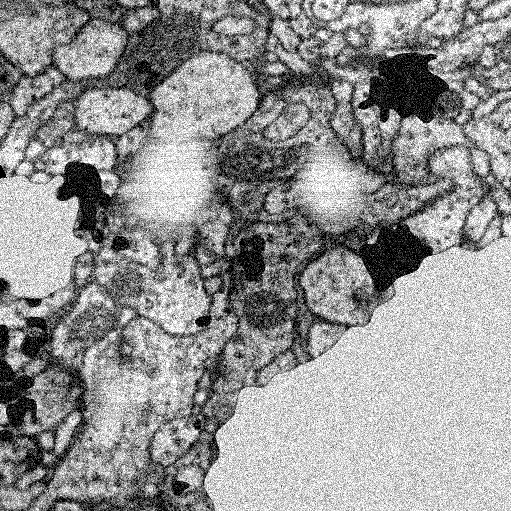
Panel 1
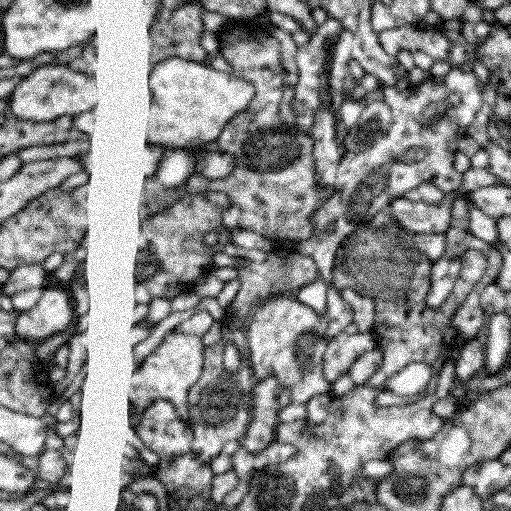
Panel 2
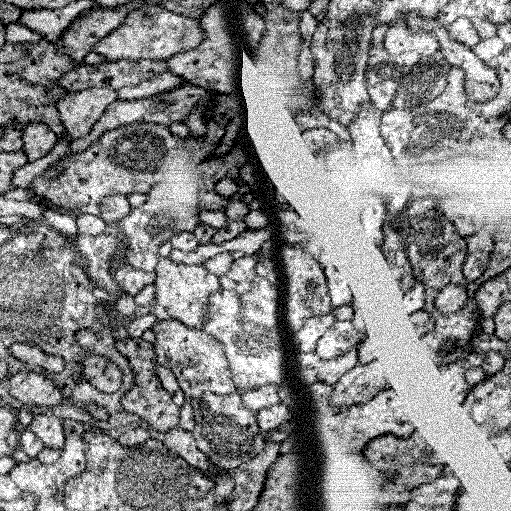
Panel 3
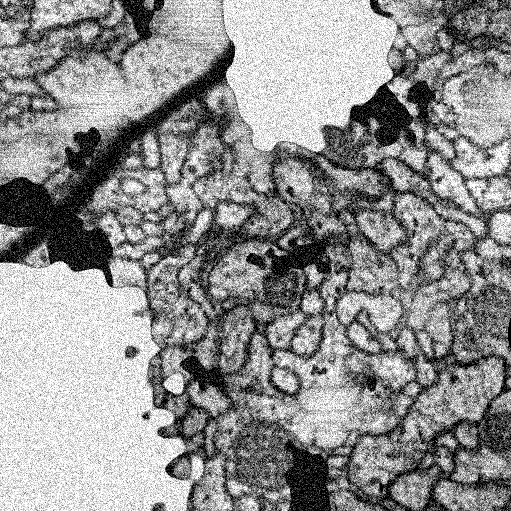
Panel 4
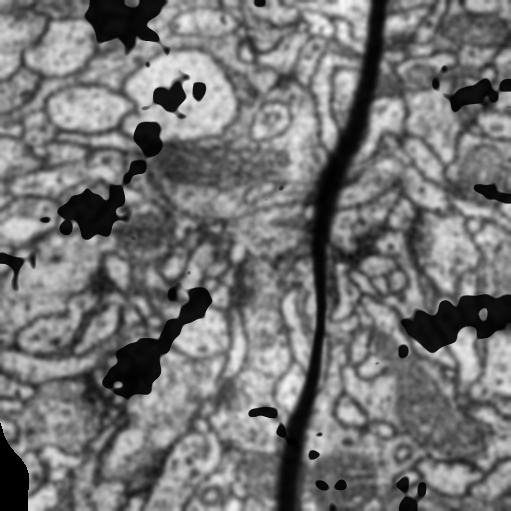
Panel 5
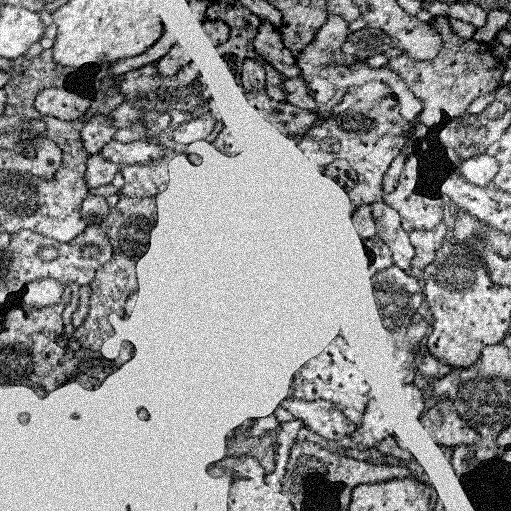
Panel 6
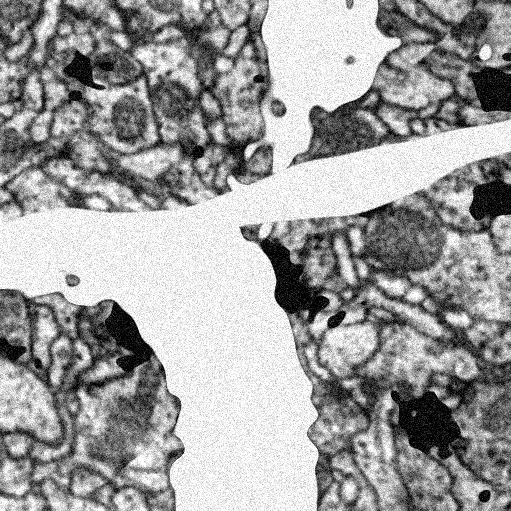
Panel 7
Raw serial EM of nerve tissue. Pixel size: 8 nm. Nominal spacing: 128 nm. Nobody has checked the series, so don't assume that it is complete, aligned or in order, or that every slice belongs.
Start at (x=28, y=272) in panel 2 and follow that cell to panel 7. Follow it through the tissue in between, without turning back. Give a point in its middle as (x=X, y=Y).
(x=394, y=287)

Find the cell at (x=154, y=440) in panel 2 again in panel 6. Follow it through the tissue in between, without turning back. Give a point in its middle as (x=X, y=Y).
(x=144, y=242)

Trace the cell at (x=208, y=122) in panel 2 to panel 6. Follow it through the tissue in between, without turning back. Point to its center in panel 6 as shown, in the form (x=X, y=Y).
(x=120, y=18)

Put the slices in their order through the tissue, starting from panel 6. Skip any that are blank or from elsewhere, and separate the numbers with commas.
6, 1, 5, 7, 4, 3, 2

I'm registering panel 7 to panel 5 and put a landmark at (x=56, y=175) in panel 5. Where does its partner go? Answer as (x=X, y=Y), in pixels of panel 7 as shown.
(x=485, y=171)

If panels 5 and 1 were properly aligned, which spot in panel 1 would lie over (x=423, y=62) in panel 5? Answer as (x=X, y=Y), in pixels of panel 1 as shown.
(x=489, y=82)

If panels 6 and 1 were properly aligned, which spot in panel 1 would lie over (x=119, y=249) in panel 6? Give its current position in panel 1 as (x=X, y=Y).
(x=239, y=323)

